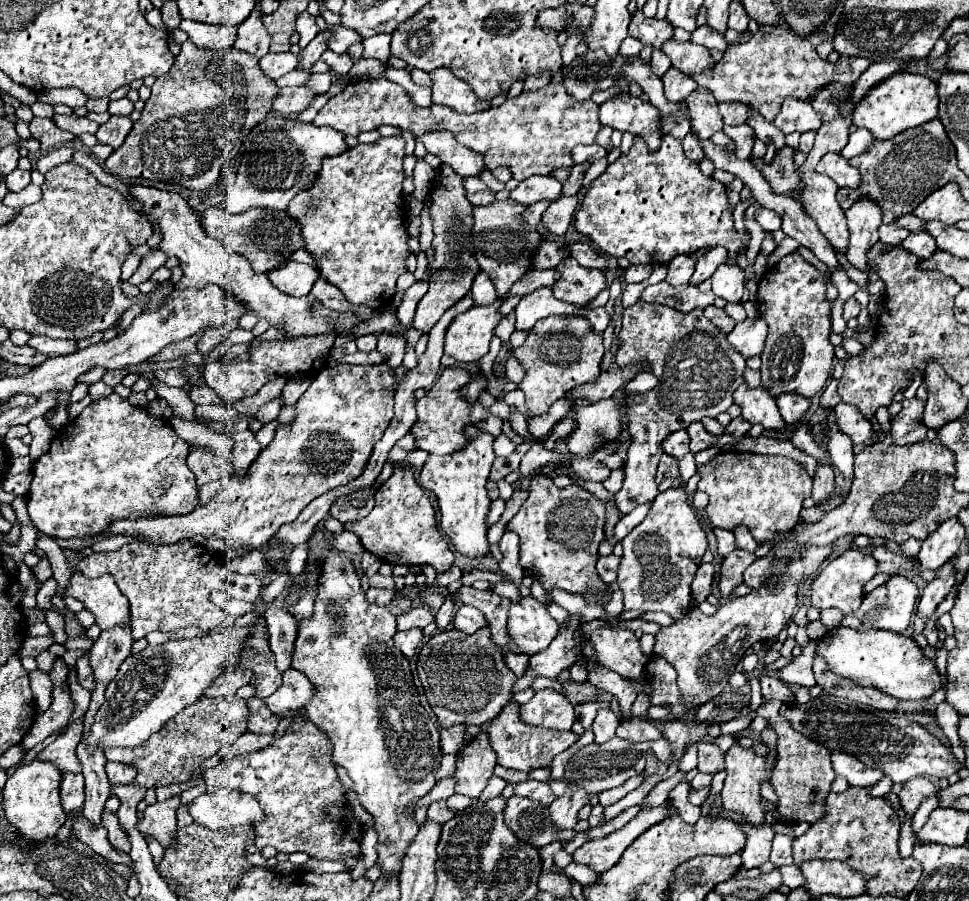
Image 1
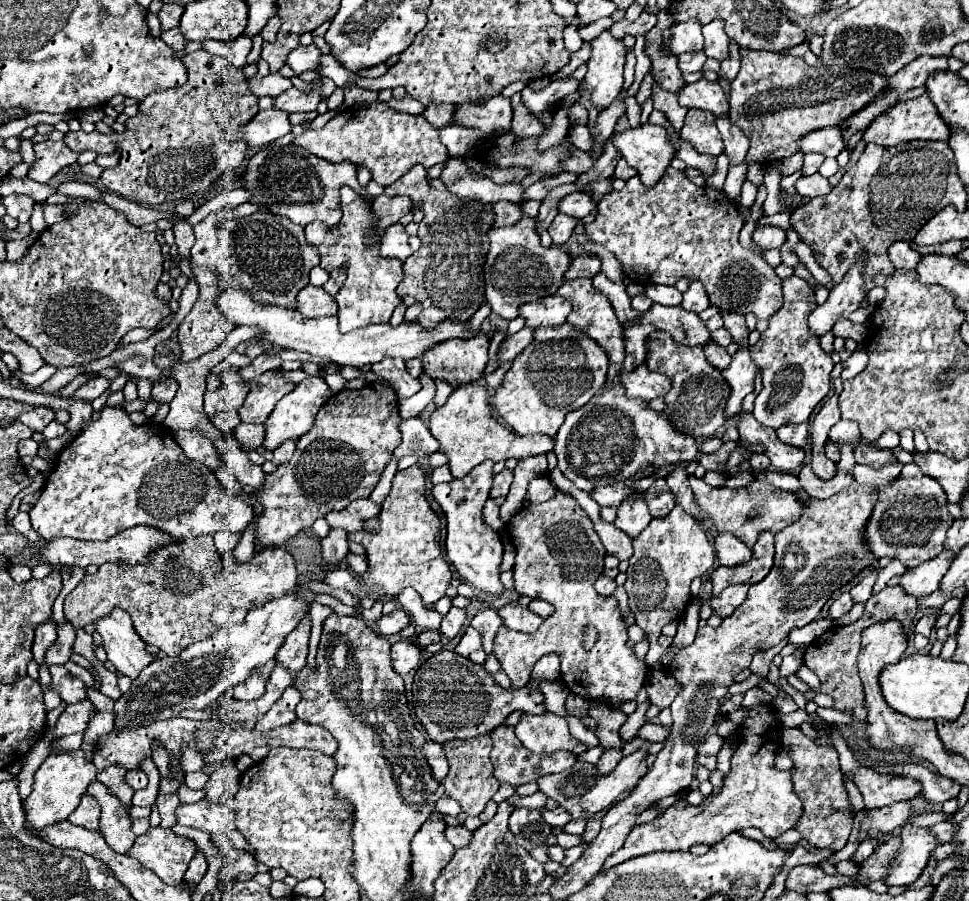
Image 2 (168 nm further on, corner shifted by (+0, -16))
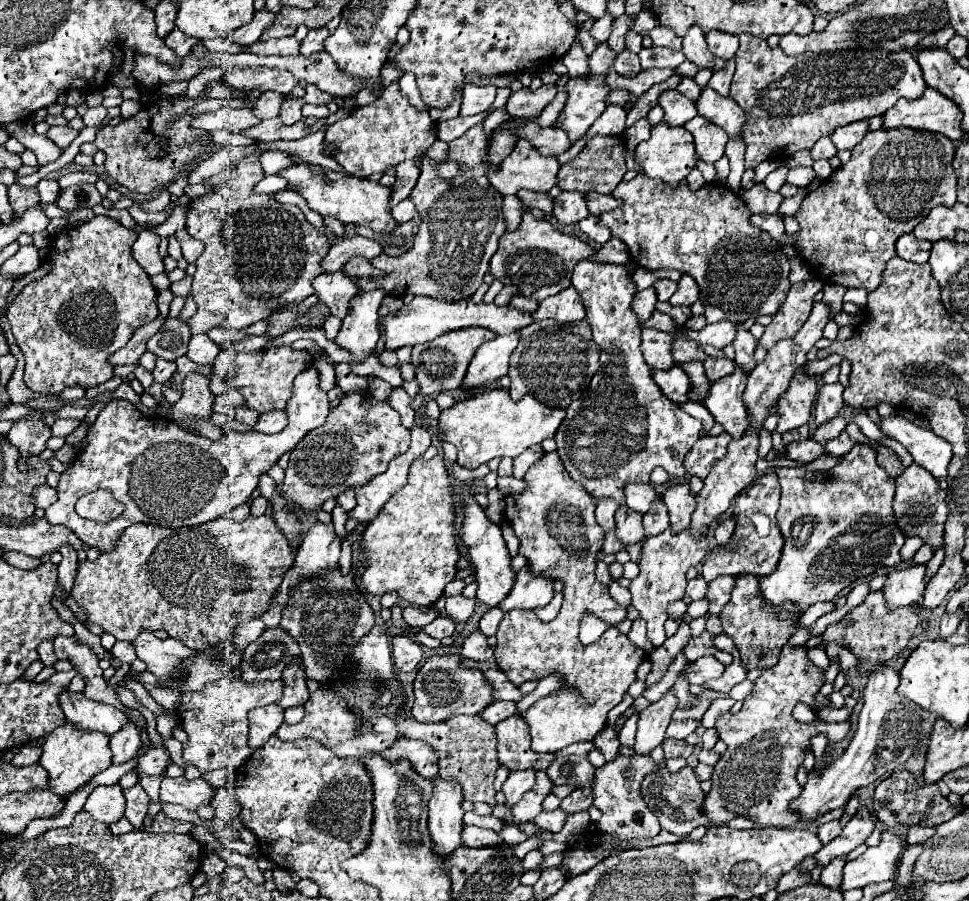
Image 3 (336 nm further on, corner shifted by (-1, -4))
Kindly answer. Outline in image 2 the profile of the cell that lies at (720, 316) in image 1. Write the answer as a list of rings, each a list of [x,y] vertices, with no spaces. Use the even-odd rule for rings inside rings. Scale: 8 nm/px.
[[[708,340],[704,344],[704,352],[706,352],[706,358],[710,360],[710,364],[714,364],[718,370],[724,370],[726,364],[730,364],[730,358],[732,356],[728,354],[728,350],[724,346],[716,344],[714,340]]]

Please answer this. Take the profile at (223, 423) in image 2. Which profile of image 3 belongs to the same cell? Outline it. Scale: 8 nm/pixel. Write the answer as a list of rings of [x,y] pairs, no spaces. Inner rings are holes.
[[[241,406],[241,408],[237,408],[237,416],[235,416],[235,418],[237,418],[237,420],[241,420],[241,422],[245,422],[247,426],[253,426],[253,424],[257,424],[259,412],[255,412],[255,410],[249,410],[249,408]]]

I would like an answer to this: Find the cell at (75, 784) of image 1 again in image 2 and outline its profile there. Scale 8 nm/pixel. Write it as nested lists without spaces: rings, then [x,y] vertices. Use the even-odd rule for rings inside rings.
[[[84,794],[80,806],[68,816],[68,822],[76,824],[76,826],[82,826],[86,830],[96,830],[98,828],[98,818],[100,818],[100,804],[92,796]]]

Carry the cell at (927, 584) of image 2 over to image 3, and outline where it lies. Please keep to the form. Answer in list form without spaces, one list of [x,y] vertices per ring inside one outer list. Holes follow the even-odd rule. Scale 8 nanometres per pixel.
[[[925,564],[891,570],[891,574],[887,576],[887,582],[883,586],[887,610],[893,612],[897,608],[919,602],[925,592],[923,580],[925,580]]]

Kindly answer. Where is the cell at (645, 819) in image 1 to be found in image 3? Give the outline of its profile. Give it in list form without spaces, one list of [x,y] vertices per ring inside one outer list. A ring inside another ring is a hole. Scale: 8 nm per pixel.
[[[785,644],[779,664],[761,672],[741,710],[737,714],[725,712],[717,718],[715,730],[729,746],[715,764],[713,788],[705,800],[705,812],[711,816],[713,826],[743,816],[759,822],[761,828],[791,828],[795,816],[791,816],[787,804],[801,792],[795,774],[803,764],[805,752],[811,750],[811,738],[825,734],[831,746],[851,732],[851,724],[827,724],[819,718],[811,724],[799,724],[793,718],[791,712],[799,702],[805,702],[815,712],[815,694],[825,684],[823,670],[809,660],[807,652],[807,644]]]

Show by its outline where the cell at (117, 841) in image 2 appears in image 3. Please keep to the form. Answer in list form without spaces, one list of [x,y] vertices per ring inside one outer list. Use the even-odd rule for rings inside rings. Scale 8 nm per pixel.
[[[135,784],[133,788],[127,788],[125,798],[127,798],[125,818],[131,824],[135,824],[135,830],[139,830],[143,826],[143,818],[147,816],[147,808],[151,804],[151,798],[147,796],[147,792],[139,784]]]

